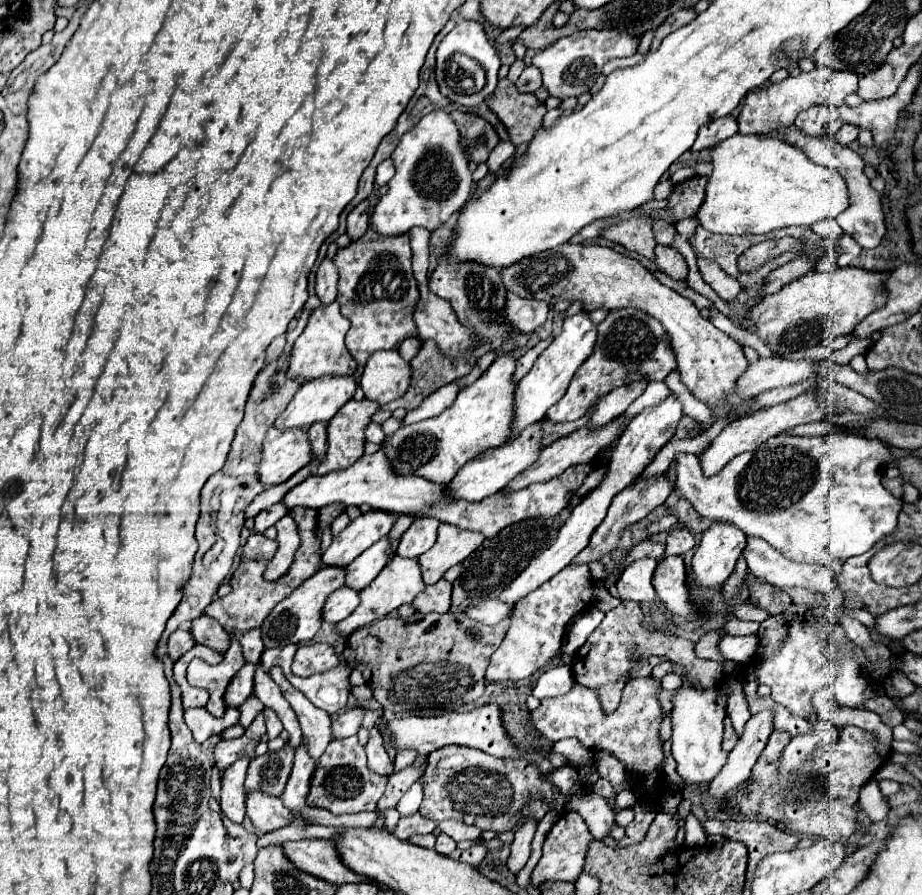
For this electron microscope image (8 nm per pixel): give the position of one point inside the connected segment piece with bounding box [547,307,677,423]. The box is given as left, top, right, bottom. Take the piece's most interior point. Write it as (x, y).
(631, 345)

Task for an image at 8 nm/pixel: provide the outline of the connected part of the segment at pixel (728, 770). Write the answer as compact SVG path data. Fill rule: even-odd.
M763 709L751 715L751 719L745 723L743 735L729 753L725 767L711 781L711 799L723 801L727 795L733 795L741 783L747 781L753 765L767 747L769 735L773 733L773 717L775 713L771 709Z

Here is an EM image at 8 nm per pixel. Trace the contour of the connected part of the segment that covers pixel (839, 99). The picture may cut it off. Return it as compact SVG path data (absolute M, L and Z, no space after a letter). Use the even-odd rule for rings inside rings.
M815 67L809 73L799 73L797 77L787 77L781 83L773 83L769 87L761 87L759 91L751 91L745 97L743 115L739 113L739 131L741 133L773 133L779 127L791 127L795 117L813 107L813 105L827 105L827 107L839 107L845 103L845 97L857 91L859 77L849 71L833 71L829 67Z

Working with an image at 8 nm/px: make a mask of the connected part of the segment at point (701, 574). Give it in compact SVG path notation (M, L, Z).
M713 523L703 531L701 543L693 555L695 583L705 587L721 587L731 575L735 561L745 549L745 533L733 523Z

